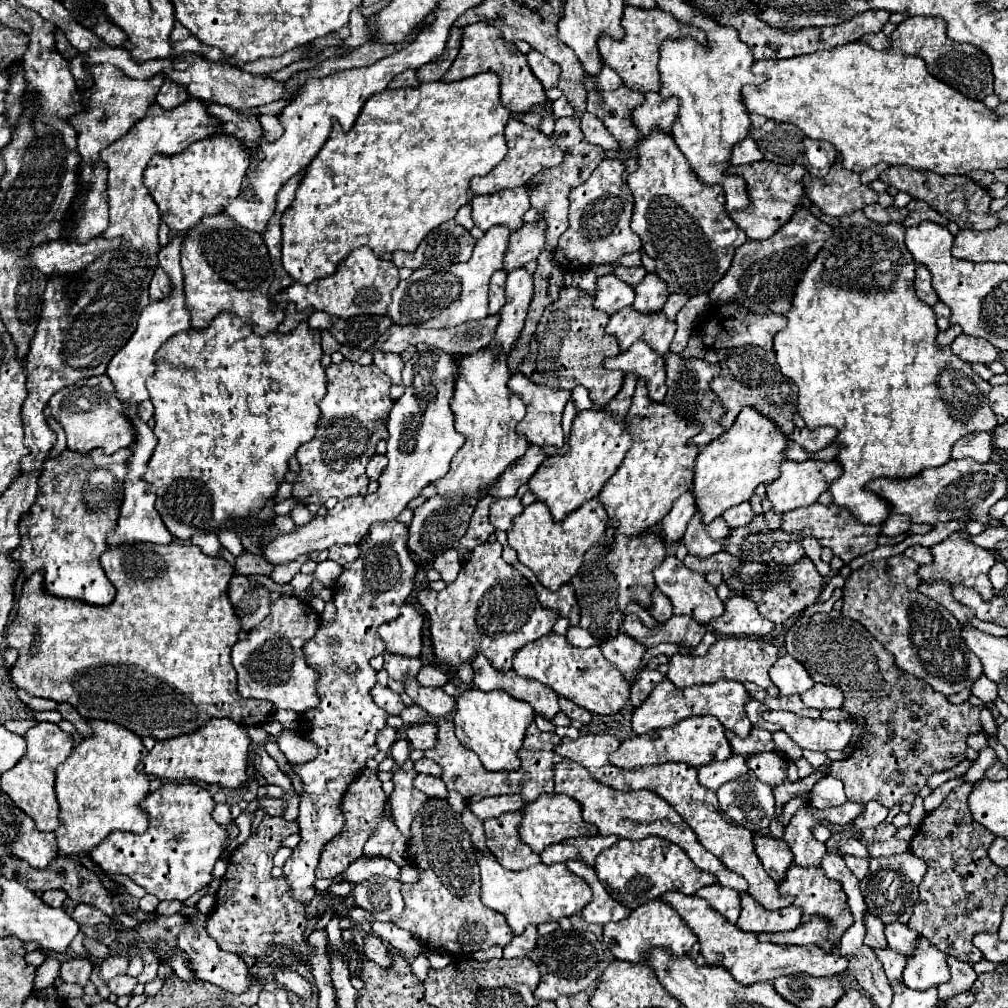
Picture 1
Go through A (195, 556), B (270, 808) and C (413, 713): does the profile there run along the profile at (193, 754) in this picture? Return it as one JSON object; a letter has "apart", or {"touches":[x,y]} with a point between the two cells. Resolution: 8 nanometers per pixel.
{"A":{"touches":[201,726]},"B":"apart","C":"apart"}

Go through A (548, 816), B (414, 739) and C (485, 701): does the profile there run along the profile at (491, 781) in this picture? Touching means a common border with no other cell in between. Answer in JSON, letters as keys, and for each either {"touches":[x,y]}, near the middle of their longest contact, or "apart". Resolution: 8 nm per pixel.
{"A":{"touches":[538,796]},"B":{"touches":[436,737]},"C":{"touches":[478,756]}}

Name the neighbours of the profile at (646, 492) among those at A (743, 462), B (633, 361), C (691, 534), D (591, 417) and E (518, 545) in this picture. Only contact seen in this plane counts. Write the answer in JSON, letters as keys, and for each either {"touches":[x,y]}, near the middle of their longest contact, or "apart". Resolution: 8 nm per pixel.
{"A":{"touches":[694,467]},"B":{"touches":[648,390]},"C":"apart","D":{"touches":[623,457]},"E":{"touches":[604,509]}}

